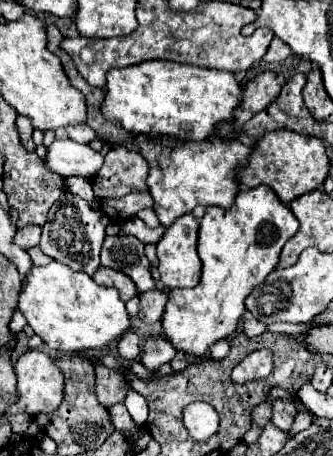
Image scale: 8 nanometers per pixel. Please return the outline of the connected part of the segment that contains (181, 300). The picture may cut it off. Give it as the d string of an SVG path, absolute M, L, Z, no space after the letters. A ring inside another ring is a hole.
M257 186L249 190L241 190L237 194L237 200L231 208L219 208L219 206L209 206L205 216L201 218L199 226L199 258L203 262L203 274L201 282L195 288L177 288L171 292L169 302L165 306L163 314L163 328L165 328L165 338L173 344L177 352L183 352L191 358L203 358L209 350L211 344L231 338L237 332L239 320L245 312L245 298L249 292L259 286L267 274L277 266L279 254L283 244L299 230L299 220L291 212L289 206L279 202L275 192L267 186Z

